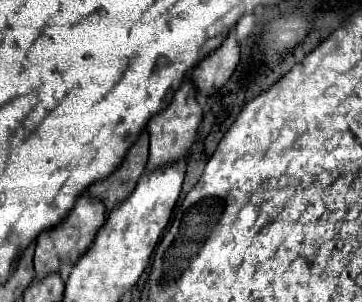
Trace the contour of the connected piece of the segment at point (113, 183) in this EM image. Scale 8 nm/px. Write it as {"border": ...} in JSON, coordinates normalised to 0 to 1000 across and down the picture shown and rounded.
{"border":[[[395,430],[384,444],[378,470],[351,497],[351,510],[345,510],[340,536],[323,550],[323,563],[307,583],[251,609],[246,642],[257,656],[279,656],[290,669],[296,695],[329,682],[329,669],[345,662],[367,636],[384,583],[395,576],[395,563],[406,550],[406,523],[412,523],[412,444],[406,444],[406,430]]]}

